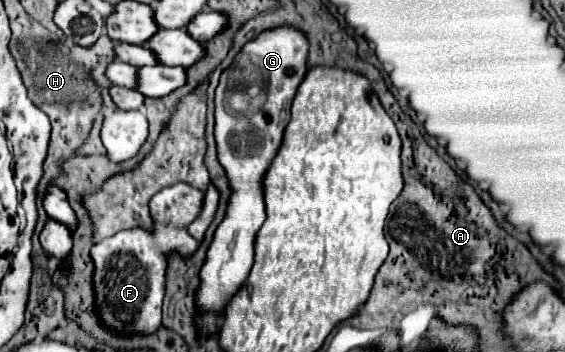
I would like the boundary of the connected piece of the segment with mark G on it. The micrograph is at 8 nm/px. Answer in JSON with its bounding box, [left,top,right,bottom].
[195,26,307,334]

